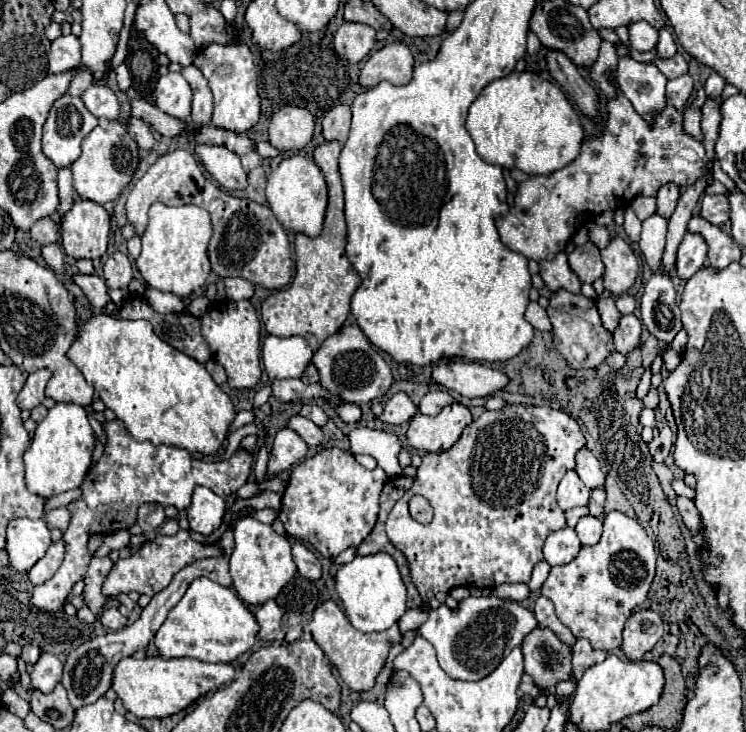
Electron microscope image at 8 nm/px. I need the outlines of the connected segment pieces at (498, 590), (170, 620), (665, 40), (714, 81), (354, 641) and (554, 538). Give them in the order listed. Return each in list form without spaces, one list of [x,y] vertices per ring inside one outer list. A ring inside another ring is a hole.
[[[501,584],[501,586],[495,586],[491,590],[491,594],[497,598],[503,598],[503,600],[519,602],[519,600],[527,600],[531,590],[527,584]]]
[[[201,576],[201,578],[195,578],[191,582],[185,596],[169,610],[167,620],[163,622],[163,626],[155,634],[155,646],[163,658],[189,656],[189,658],[197,658],[201,662],[233,662],[241,654],[251,650],[251,646],[255,644],[257,632],[259,632],[259,624],[257,624],[255,616],[251,614],[251,610],[237,596],[237,592],[233,588],[221,586],[221,584]]]
[[[667,28],[661,30],[659,34],[659,44],[657,44],[657,56],[659,58],[673,58],[677,52],[677,46],[675,46],[675,40],[671,36],[671,32]]]
[[[713,72],[705,84],[705,94],[709,100],[719,100],[723,88],[725,88],[725,80],[717,72]]]
[[[327,600],[313,610],[309,630],[313,634],[313,640],[321,646],[325,656],[337,668],[341,680],[355,692],[365,692],[365,690],[373,688],[377,674],[385,666],[391,646],[401,642],[401,632],[399,632],[397,624],[393,624],[389,630],[373,632],[373,634],[365,634],[365,632],[355,630],[351,626],[349,618],[345,616],[345,612],[333,600]]]
[[[565,526],[565,528],[553,532],[545,540],[543,554],[551,566],[559,566],[559,564],[571,562],[579,554],[579,550],[581,550],[581,542],[579,542],[577,532],[573,528]]]

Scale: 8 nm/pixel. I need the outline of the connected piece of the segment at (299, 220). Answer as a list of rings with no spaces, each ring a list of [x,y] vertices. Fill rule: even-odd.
[[[289,156],[285,158],[277,170],[273,170],[267,178],[267,202],[277,220],[283,224],[285,230],[301,232],[311,238],[321,234],[325,208],[327,208],[327,186],[319,166],[303,156]]]

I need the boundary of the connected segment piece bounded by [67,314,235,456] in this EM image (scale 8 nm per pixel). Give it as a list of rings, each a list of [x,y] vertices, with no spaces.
[[[107,314],[91,316],[79,324],[79,332],[67,358],[83,372],[85,380],[95,386],[95,392],[99,392],[103,404],[115,412],[129,434],[139,442],[149,440],[155,446],[171,444],[207,456],[219,450],[227,428],[235,418],[235,408],[229,396],[213,382],[205,366],[163,342],[147,320],[117,320]]]

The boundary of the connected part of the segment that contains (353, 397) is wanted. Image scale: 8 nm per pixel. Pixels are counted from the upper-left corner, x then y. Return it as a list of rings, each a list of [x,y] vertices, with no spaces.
[[[357,324],[345,326],[333,336],[329,336],[321,344],[321,348],[315,350],[311,362],[319,372],[319,384],[331,394],[337,394],[341,400],[353,404],[363,404],[381,398],[393,382],[389,364],[381,358],[377,348],[365,338],[365,334]]]

